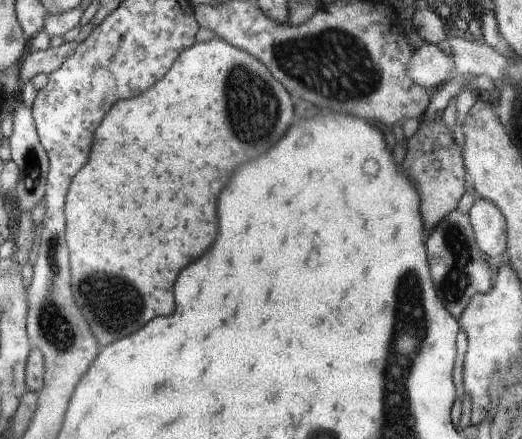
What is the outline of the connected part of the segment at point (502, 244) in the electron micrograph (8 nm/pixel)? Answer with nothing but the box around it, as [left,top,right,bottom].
[467,197,506,262]

